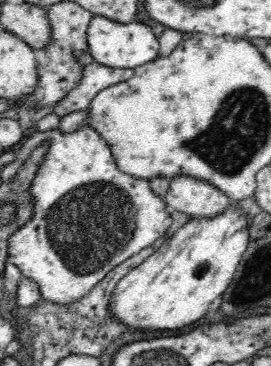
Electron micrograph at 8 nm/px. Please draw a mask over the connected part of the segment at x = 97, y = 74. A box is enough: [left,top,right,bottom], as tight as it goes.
[52,62,134,119]

